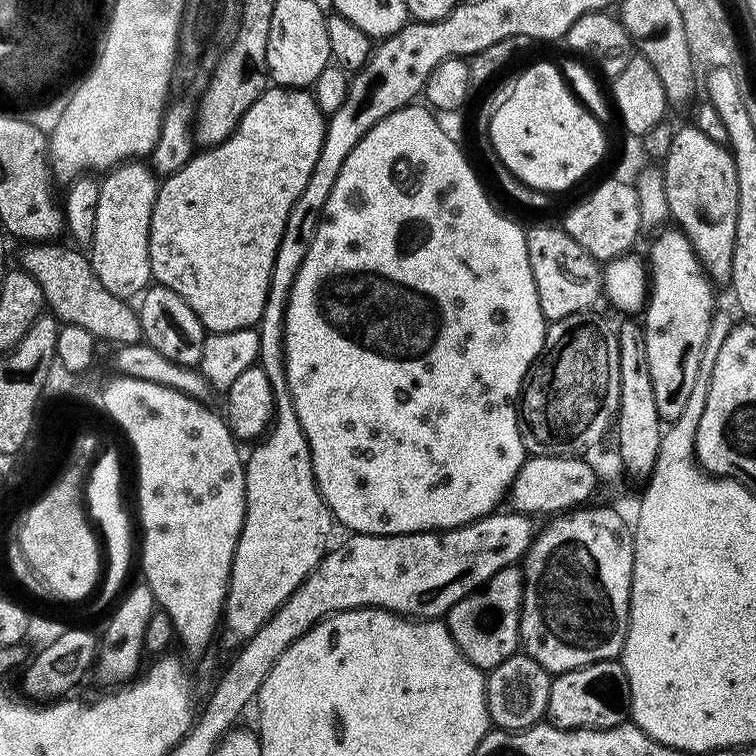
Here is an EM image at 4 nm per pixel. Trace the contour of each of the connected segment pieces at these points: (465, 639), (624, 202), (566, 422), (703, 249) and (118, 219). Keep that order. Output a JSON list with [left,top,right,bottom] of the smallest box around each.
[[446,567,524,670],[562,180,644,262],[518,311,620,457],[662,126,738,285],[90,158,158,301]]

